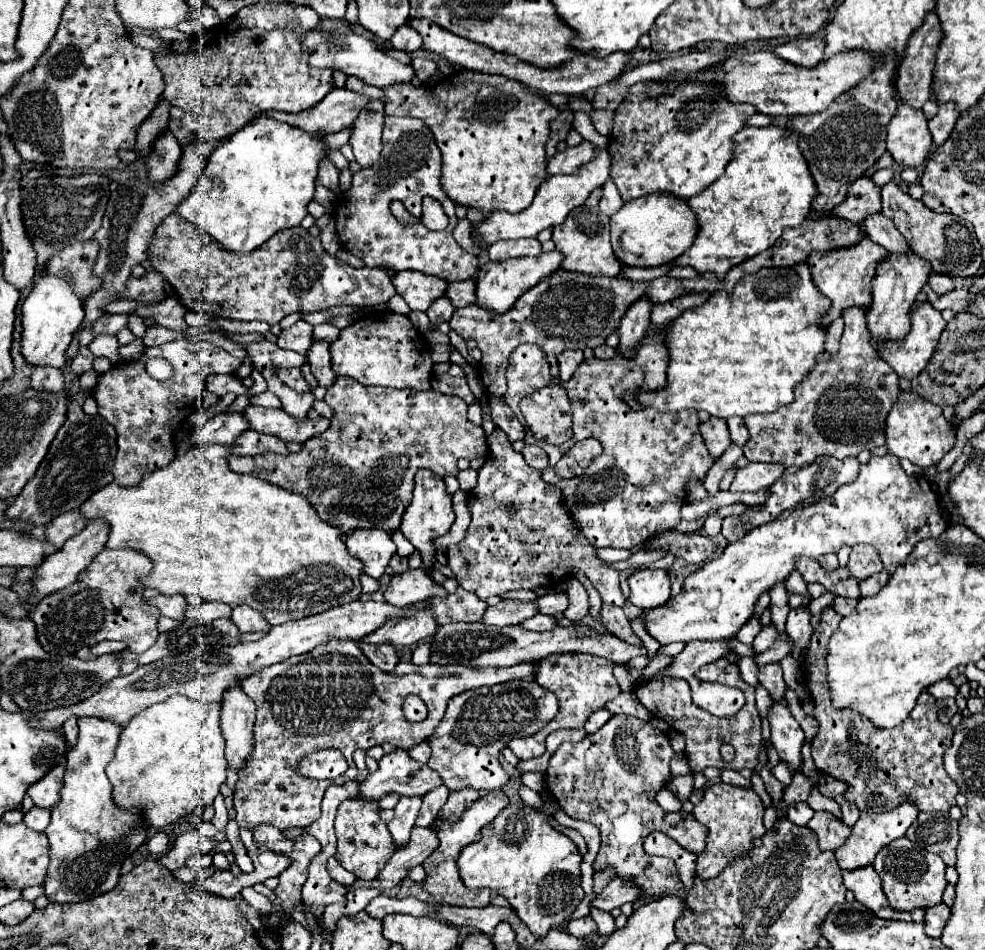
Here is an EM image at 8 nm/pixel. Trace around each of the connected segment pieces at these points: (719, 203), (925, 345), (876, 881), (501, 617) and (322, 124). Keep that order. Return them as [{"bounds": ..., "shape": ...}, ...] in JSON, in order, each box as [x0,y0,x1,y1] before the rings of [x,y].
[{"bounds":[677,125,815,279],"shape":[[[773,125],[745,127],[733,137],[733,141],[737,143],[737,147],[733,151],[733,159],[725,167],[725,173],[705,191],[687,201],[689,209],[697,217],[697,235],[689,251],[677,257],[677,265],[689,265],[699,273],[711,271],[717,275],[717,279],[723,279],[727,271],[737,263],[743,263],[745,259],[769,249],[783,235],[783,229],[801,225],[815,195],[813,179],[797,147],[797,135],[787,135],[785,129]]]},{"bounds":[879,301,945,379],"shape":[[[915,301],[913,307],[911,307],[911,329],[909,333],[905,335],[903,341],[895,341],[893,343],[893,351],[881,351],[879,347],[879,355],[893,367],[893,371],[899,375],[899,377],[905,377],[905,379],[913,379],[917,377],[929,363],[929,359],[933,357],[933,351],[935,351],[935,345],[945,329],[945,321],[941,317],[941,313],[937,309],[931,307],[931,303],[919,303]]]},{"bounds":[843,867,925,921],"shape":[[[861,867],[861,871],[843,871],[843,881],[849,891],[853,891],[855,899],[871,909],[881,919],[899,919],[899,921],[923,921],[925,909],[899,913],[889,907],[885,893],[881,891],[881,879],[873,871],[873,867]]]},{"bounds":[483,601,539,627],"shape":[[[501,601],[495,607],[487,607],[483,621],[487,625],[505,627],[505,625],[517,625],[523,619],[529,619],[539,613],[537,601]]]},{"bounds":[265,89,369,137],"shape":[[[333,89],[321,103],[301,111],[301,113],[283,113],[283,111],[267,111],[265,115],[277,121],[283,121],[287,125],[299,127],[313,137],[337,133],[345,127],[351,127],[353,119],[359,115],[361,107],[369,97],[353,93],[349,89]]]}]

